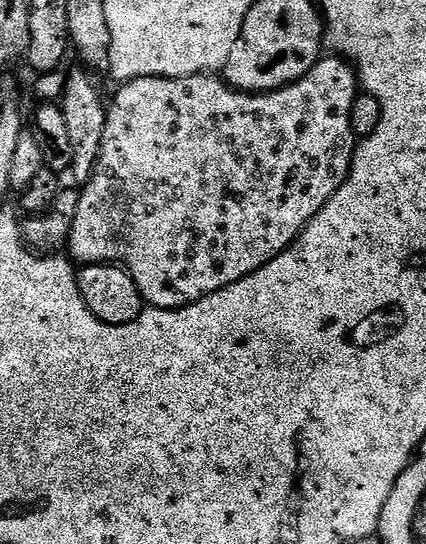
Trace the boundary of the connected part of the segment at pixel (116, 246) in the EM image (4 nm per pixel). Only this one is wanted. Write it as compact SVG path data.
M321 57L302 80L265 94L247 94L244 90L235 90L223 77L215 73L136 78L133 82L123 83L119 89L120 91L110 98L106 136L102 136L102 148L92 177L83 183L80 190L78 216L74 216L74 228L70 232L66 250L80 264L123 264L128 273L135 277L140 295L149 307L177 310L189 306L208 294L218 292L250 276L258 268L274 260L274 256L278 256L291 242L299 238L302 231L308 227L308 221L327 204L330 196L334 196L334 192L342 188L352 167L352 156L358 145L358 136L352 130L352 109L358 97L358 75L352 63L343 57Z

